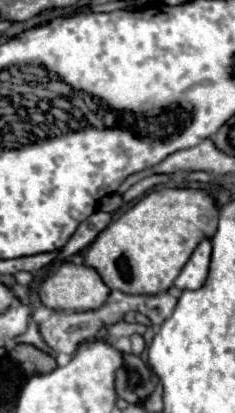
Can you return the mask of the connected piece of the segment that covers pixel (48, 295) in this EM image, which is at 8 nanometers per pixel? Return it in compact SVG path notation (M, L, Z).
M63 262L41 286L39 286L39 300L43 306L51 308L51 310L69 310L69 312L91 312L91 310L99 310L107 296L111 294L111 290L105 286L105 282L101 280L101 276L93 270L87 268L83 264L71 264L71 262Z

